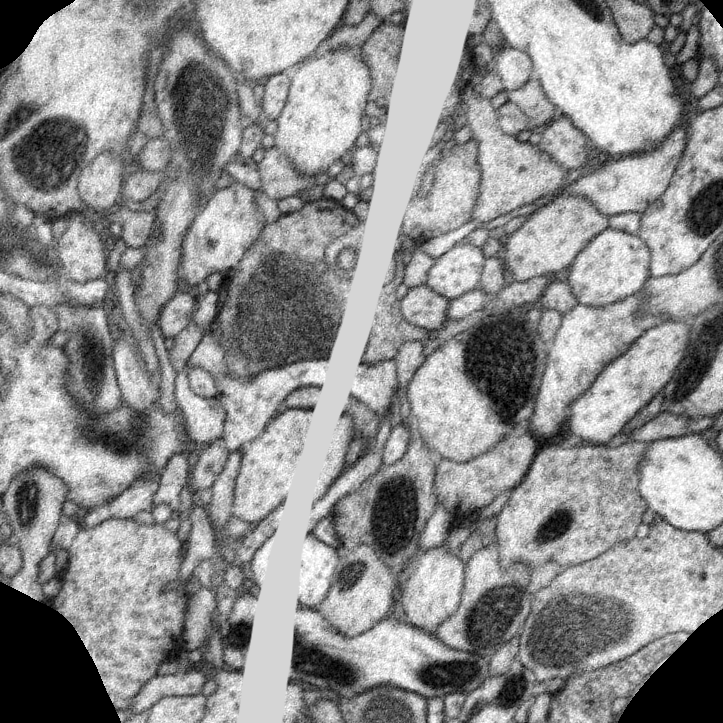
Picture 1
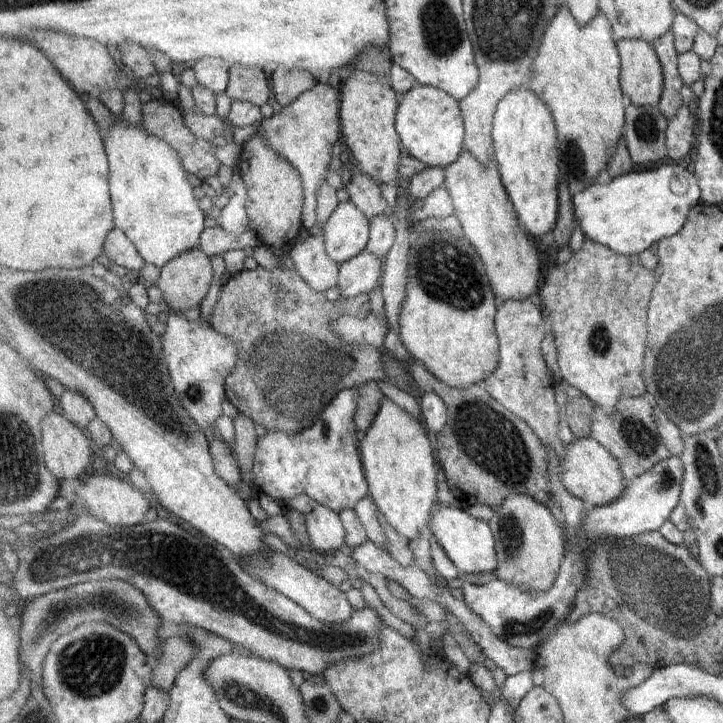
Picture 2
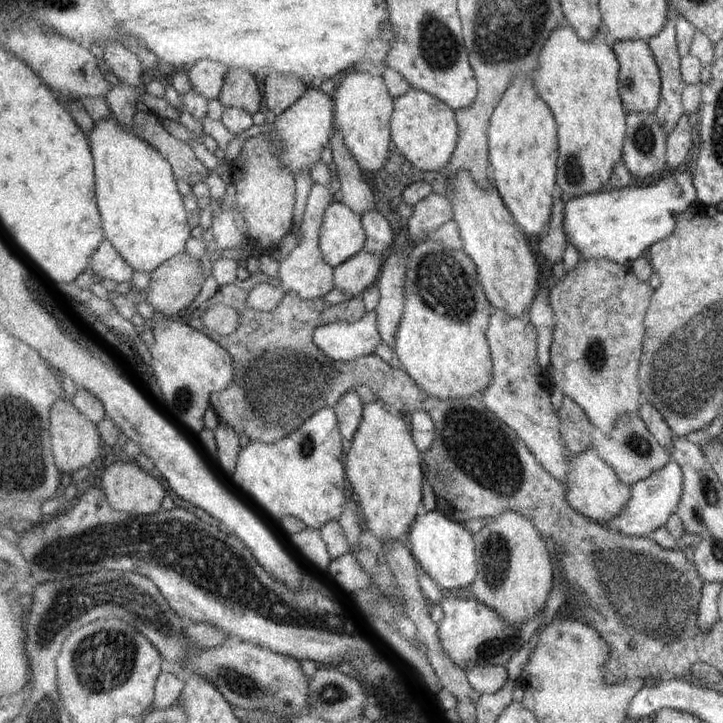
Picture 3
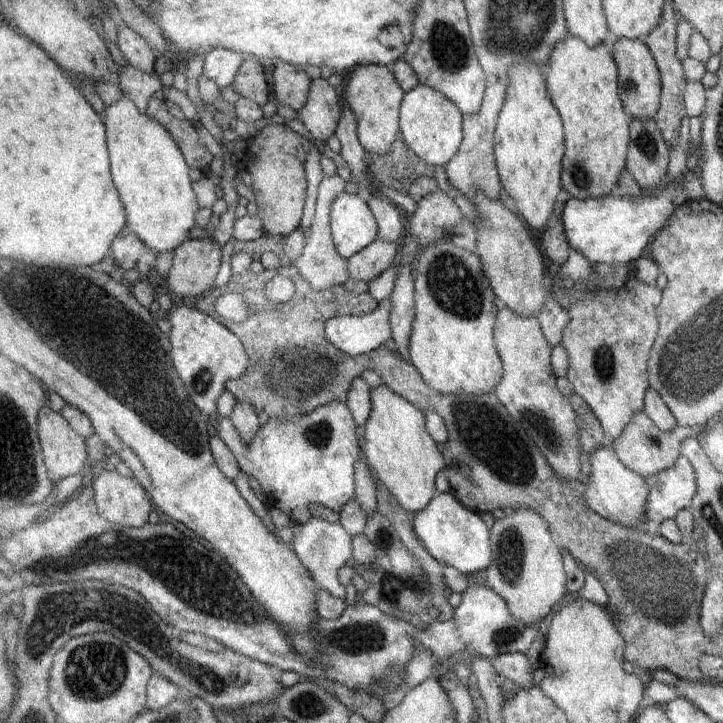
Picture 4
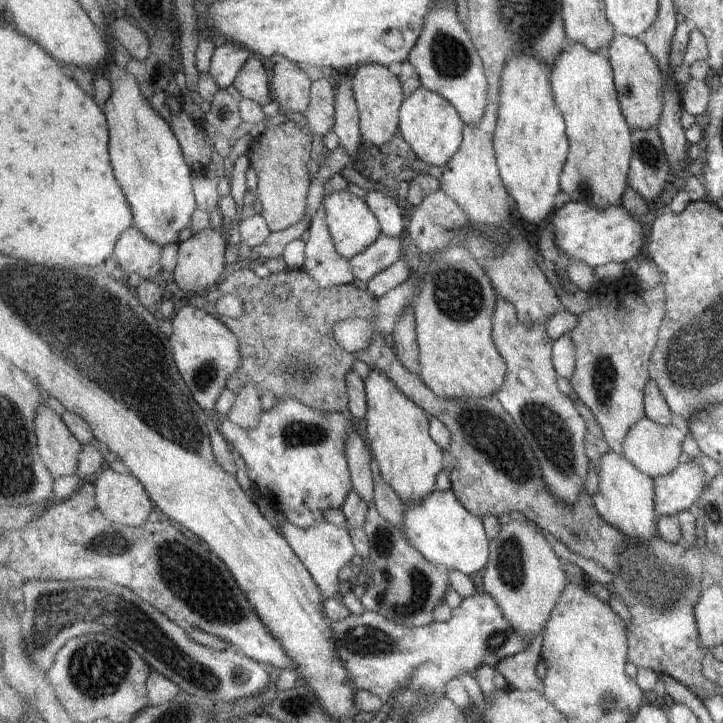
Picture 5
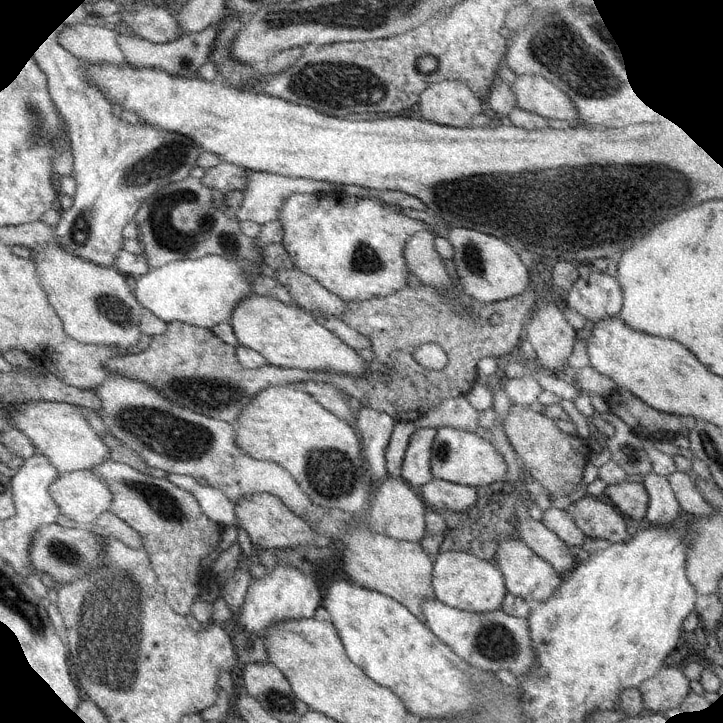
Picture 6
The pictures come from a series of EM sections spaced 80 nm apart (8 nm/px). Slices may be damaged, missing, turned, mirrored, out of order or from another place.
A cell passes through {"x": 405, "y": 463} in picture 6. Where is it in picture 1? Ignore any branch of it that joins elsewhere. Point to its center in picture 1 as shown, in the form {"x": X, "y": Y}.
{"x": 419, "y": 308}

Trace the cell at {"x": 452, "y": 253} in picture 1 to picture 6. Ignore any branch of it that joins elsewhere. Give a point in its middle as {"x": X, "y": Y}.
{"x": 460, "y": 457}

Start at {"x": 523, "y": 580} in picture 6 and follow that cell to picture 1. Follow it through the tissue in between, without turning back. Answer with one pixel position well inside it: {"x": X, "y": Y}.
{"x": 548, "y": 241}

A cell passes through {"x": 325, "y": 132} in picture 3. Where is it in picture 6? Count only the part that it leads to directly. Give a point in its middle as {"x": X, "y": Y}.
{"x": 555, "y": 519}

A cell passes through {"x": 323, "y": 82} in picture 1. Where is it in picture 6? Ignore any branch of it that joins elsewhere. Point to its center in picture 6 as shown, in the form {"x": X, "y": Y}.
{"x": 663, "y": 375}

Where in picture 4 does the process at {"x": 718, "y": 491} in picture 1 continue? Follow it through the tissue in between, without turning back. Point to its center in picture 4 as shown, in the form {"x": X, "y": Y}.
{"x": 617, "y": 230}

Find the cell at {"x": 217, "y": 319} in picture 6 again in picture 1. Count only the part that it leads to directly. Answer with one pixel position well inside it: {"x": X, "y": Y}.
{"x": 309, "y": 573}

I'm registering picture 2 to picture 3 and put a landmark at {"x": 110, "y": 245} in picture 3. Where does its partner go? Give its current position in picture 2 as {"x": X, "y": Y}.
{"x": 125, "y": 233}

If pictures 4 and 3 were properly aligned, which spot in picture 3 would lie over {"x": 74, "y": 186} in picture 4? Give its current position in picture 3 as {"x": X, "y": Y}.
{"x": 57, "y": 200}

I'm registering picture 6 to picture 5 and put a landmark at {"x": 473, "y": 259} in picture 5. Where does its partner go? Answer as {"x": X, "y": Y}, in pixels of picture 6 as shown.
{"x": 347, "y": 512}

